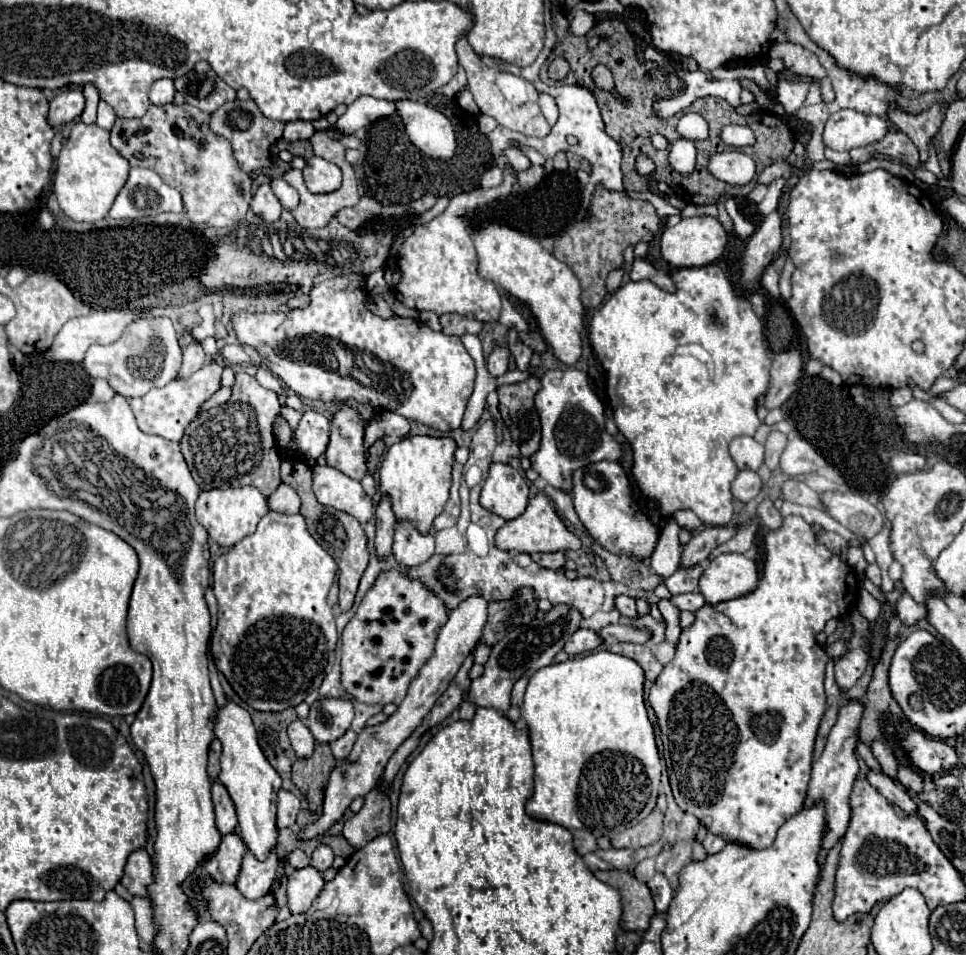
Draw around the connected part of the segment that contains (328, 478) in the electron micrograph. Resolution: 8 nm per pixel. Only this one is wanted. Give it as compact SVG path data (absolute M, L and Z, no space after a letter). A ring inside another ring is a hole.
M327 464L313 466L313 492L321 504L343 510L361 524L373 516L373 502L361 488L361 482Z

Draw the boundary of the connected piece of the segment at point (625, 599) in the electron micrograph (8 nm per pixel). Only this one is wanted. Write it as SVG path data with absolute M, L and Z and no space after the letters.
M619 596L615 600L615 606L617 610L623 614L623 616L629 616L629 618L637 618L637 608L635 608L635 600L629 598L629 596Z

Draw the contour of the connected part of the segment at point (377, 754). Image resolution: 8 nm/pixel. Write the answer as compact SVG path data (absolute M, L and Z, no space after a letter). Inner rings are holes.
M475 594L475 596L465 598L457 608L451 610L451 616L449 616L447 624L441 628L441 632L437 636L437 646L435 646L433 656L419 670L419 676L411 682L403 702L397 706L397 710L385 722L381 722L377 726L363 728L363 732L359 734L359 738L357 738L357 742L355 742L355 746L351 750L351 754L341 764L337 764L333 768L331 778L329 778L327 788L325 788L323 816L321 816L321 820L317 820L315 824L305 828L301 832L301 838L313 838L313 836L323 834L329 826L333 826L343 816L343 812L349 808L353 798L365 796L369 790L373 790L375 782L379 780L381 772L385 770L387 760L413 734L413 730L423 722L423 718L429 714L429 710L437 702L437 698L445 692L449 682L455 678L461 662L467 658L467 654L479 642L483 626L487 622L487 606L489 606L489 602L483 596Z

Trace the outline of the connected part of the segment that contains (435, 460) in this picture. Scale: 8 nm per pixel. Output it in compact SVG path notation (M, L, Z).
M405 436L397 444L389 446L387 454L381 462L381 494L389 494L393 498L393 512L397 518L413 518L421 530L429 530L433 526L433 518L441 514L447 498L449 498L449 486L451 486L451 466L455 462L455 440L449 436L437 438L437 436Z

